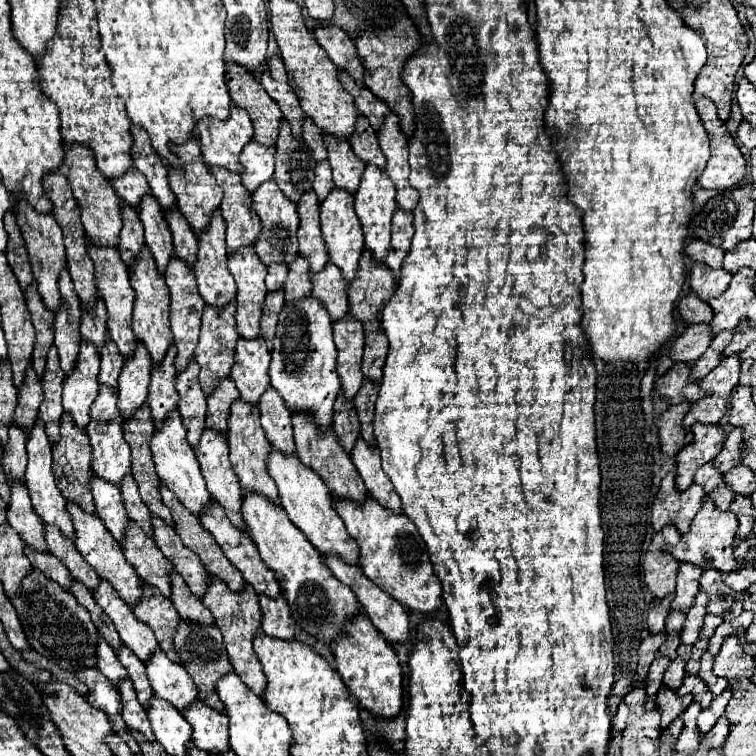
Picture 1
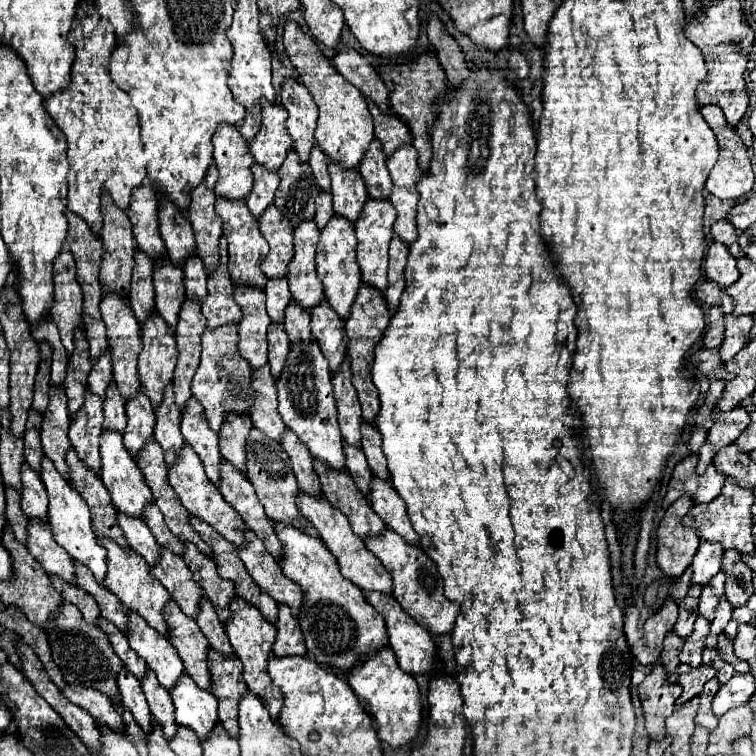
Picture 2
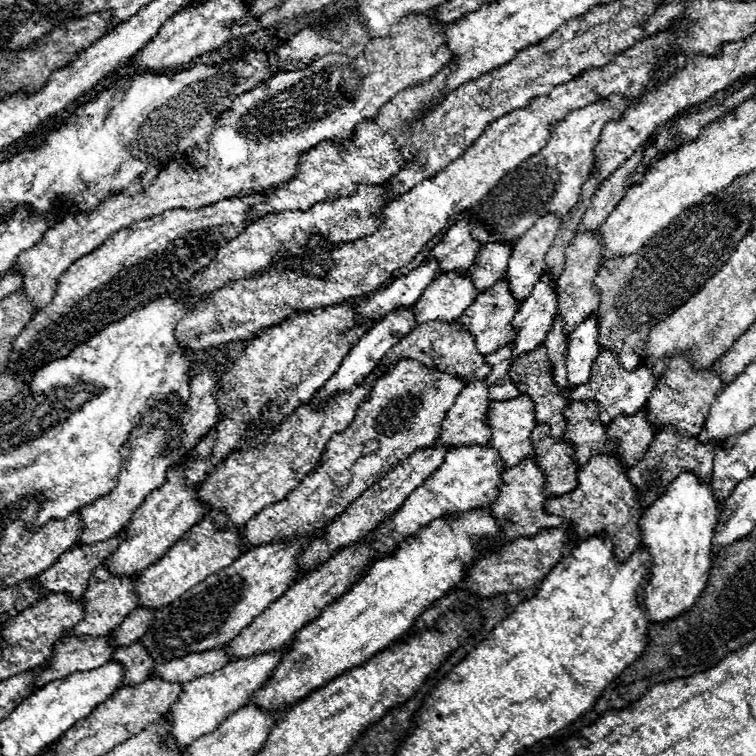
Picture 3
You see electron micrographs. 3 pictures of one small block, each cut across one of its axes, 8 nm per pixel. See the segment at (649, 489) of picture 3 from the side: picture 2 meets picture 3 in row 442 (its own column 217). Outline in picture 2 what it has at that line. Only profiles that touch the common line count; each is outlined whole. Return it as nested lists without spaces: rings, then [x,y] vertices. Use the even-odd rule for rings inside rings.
[[[208,650],[208,670],[218,700],[218,720],[232,738],[238,738],[238,700],[246,694],[242,662],[236,656],[228,658],[218,650]]]

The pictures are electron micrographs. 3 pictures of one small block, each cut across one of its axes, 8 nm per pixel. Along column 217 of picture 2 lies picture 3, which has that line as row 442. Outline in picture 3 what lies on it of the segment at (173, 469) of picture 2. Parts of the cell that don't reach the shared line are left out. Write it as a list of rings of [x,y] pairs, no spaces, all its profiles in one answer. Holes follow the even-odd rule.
[[[518,396],[512,400],[504,400],[504,402],[492,402],[488,408],[488,416],[484,418],[484,424],[490,428],[492,436],[490,436],[490,446],[496,448],[504,468],[512,468],[516,464],[520,464],[524,458],[534,456],[534,448],[530,442],[530,432],[534,430],[534,406],[532,400],[528,396]]]

